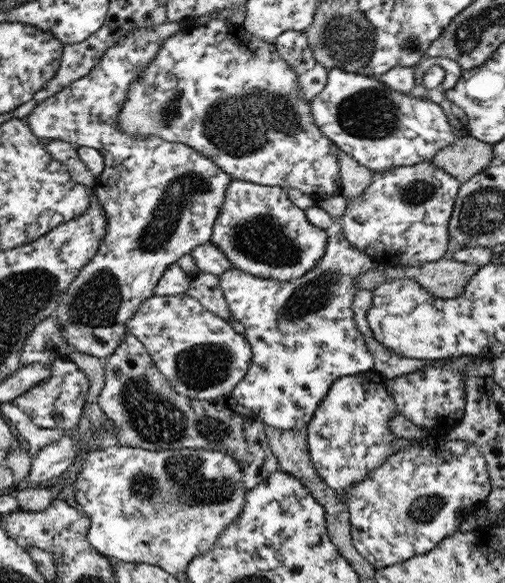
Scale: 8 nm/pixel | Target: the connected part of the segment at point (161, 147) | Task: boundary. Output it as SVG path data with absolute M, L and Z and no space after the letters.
M166 21L154 28L136 28L126 38L118 40L104 52L100 62L86 76L66 85L54 96L37 103L24 118L36 138L64 140L75 147L99 150L104 158L102 174L97 178L94 193L107 213L106 236L98 246L96 256L79 272L79 276L62 293L54 316L62 336L71 348L106 360L126 336L126 323L138 311L144 300L154 295L158 280L166 267L178 262L197 246L211 240L213 226L224 205L224 196L233 179L212 160L184 144L170 143L158 136L128 136L120 130L118 111L126 101L128 87L138 73L151 63L166 38L183 30L182 22Z

